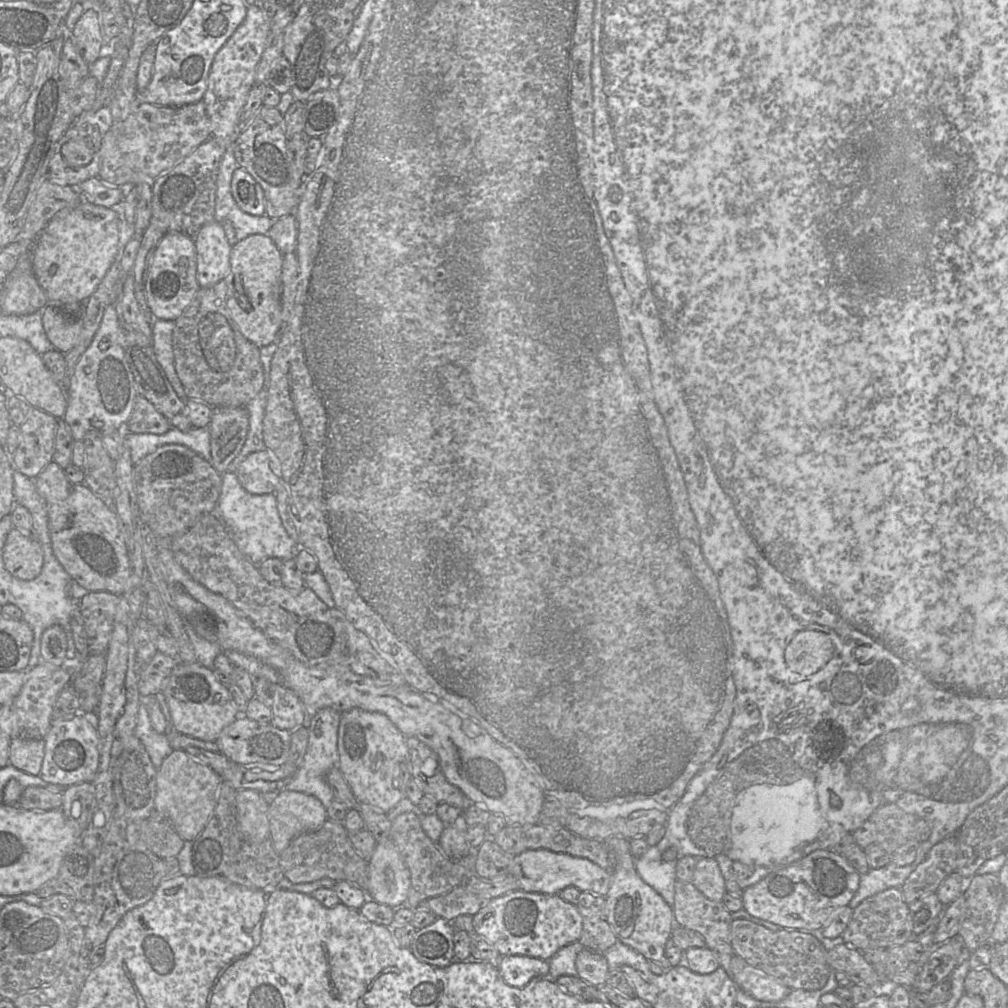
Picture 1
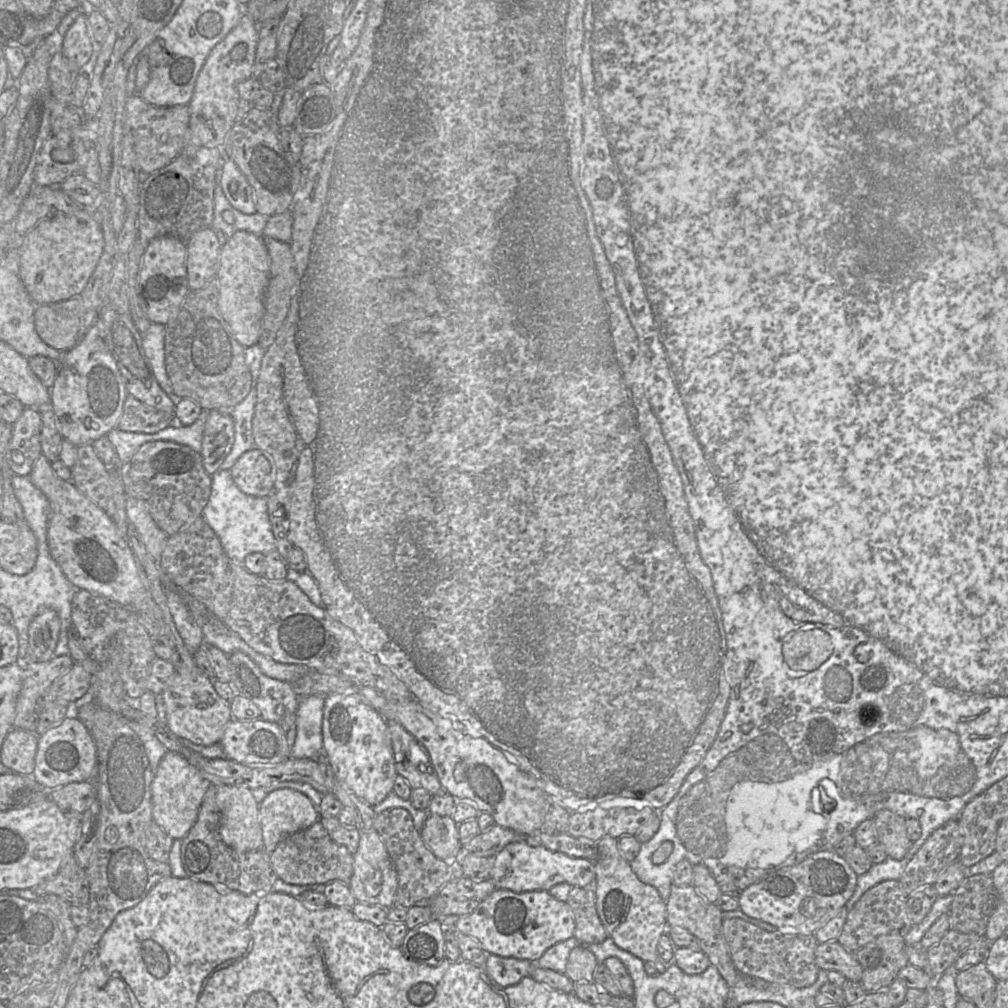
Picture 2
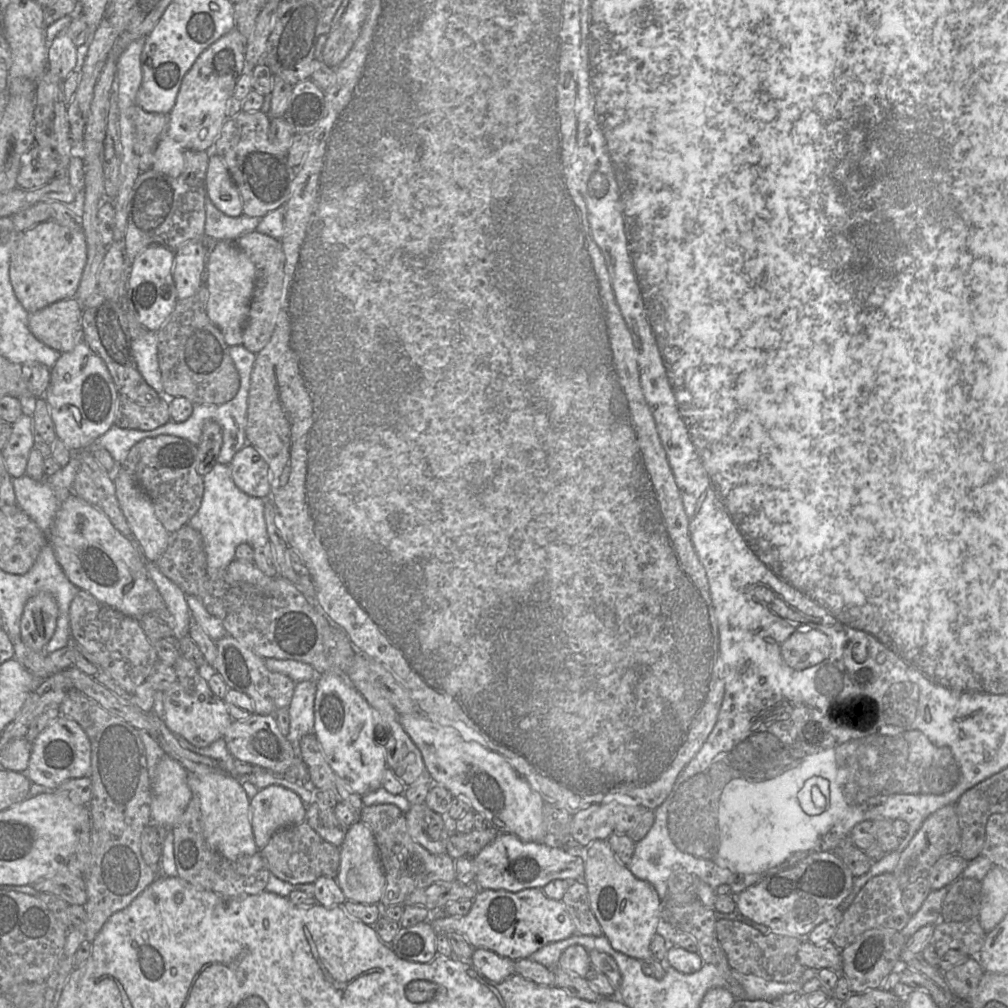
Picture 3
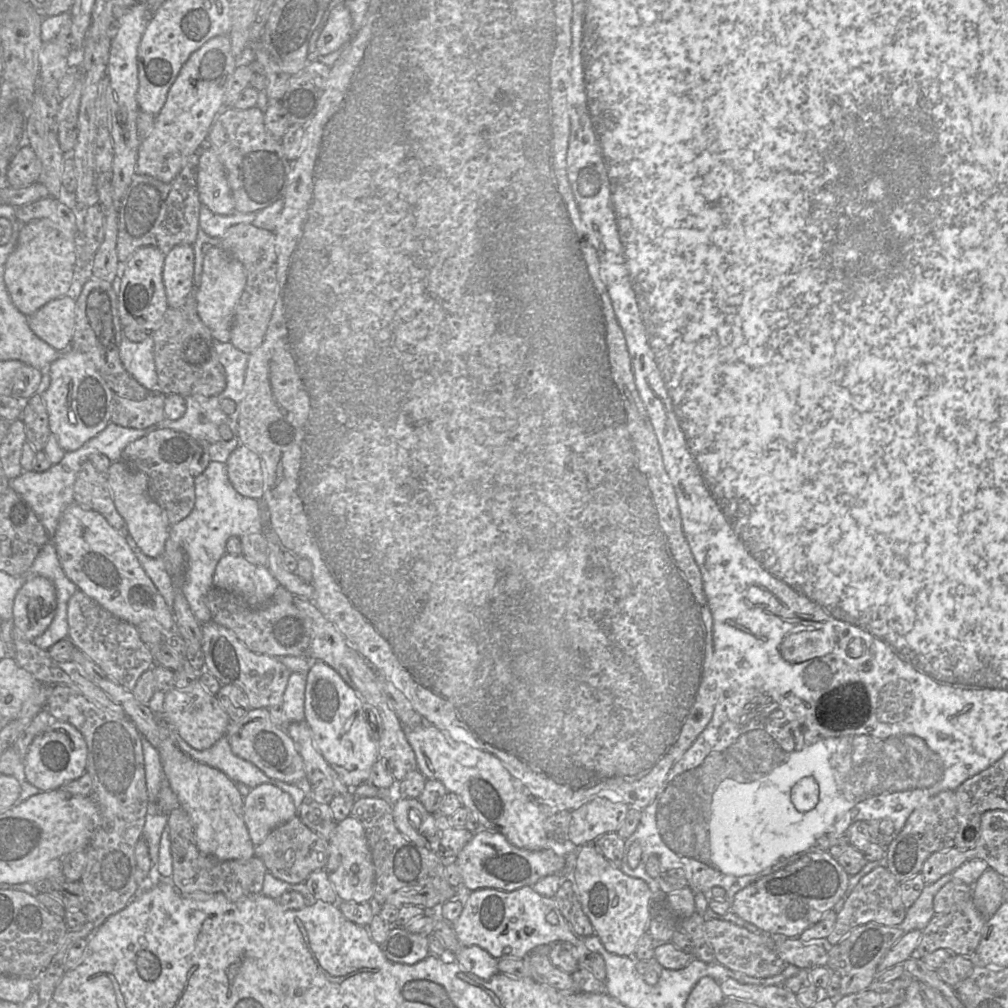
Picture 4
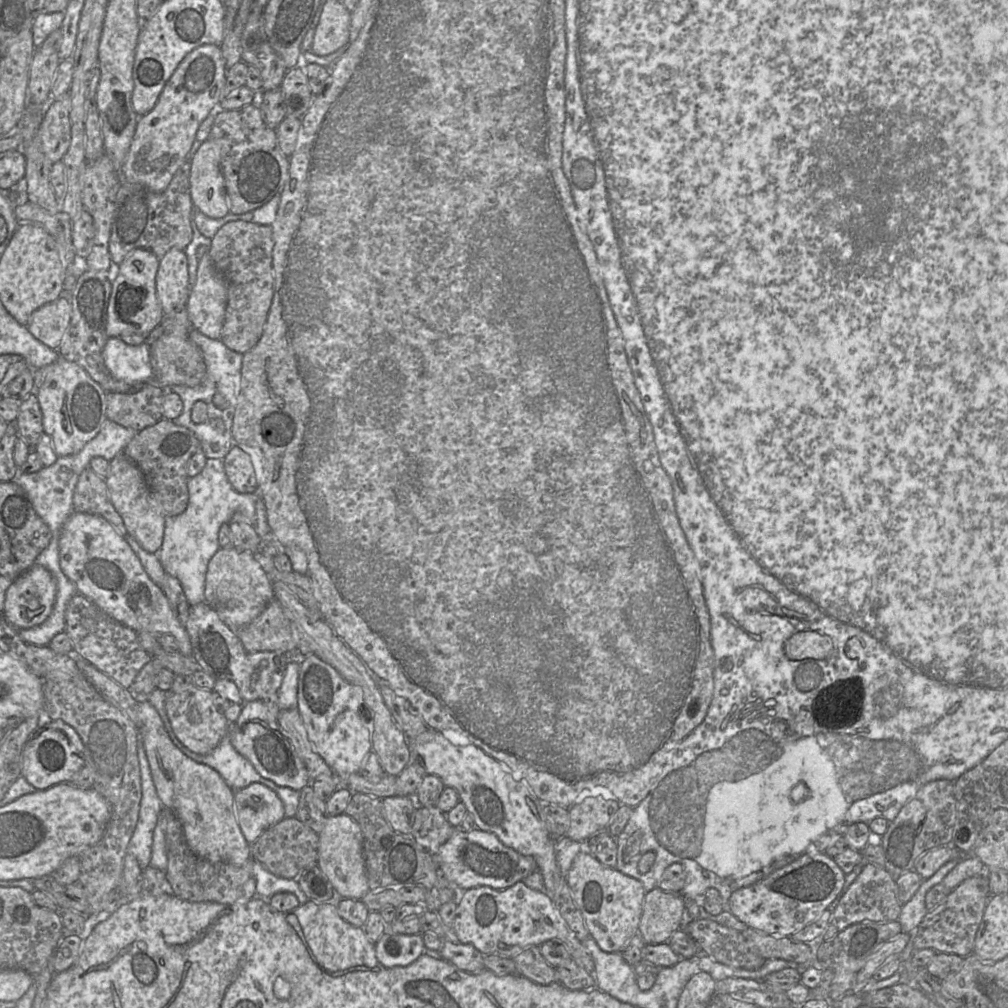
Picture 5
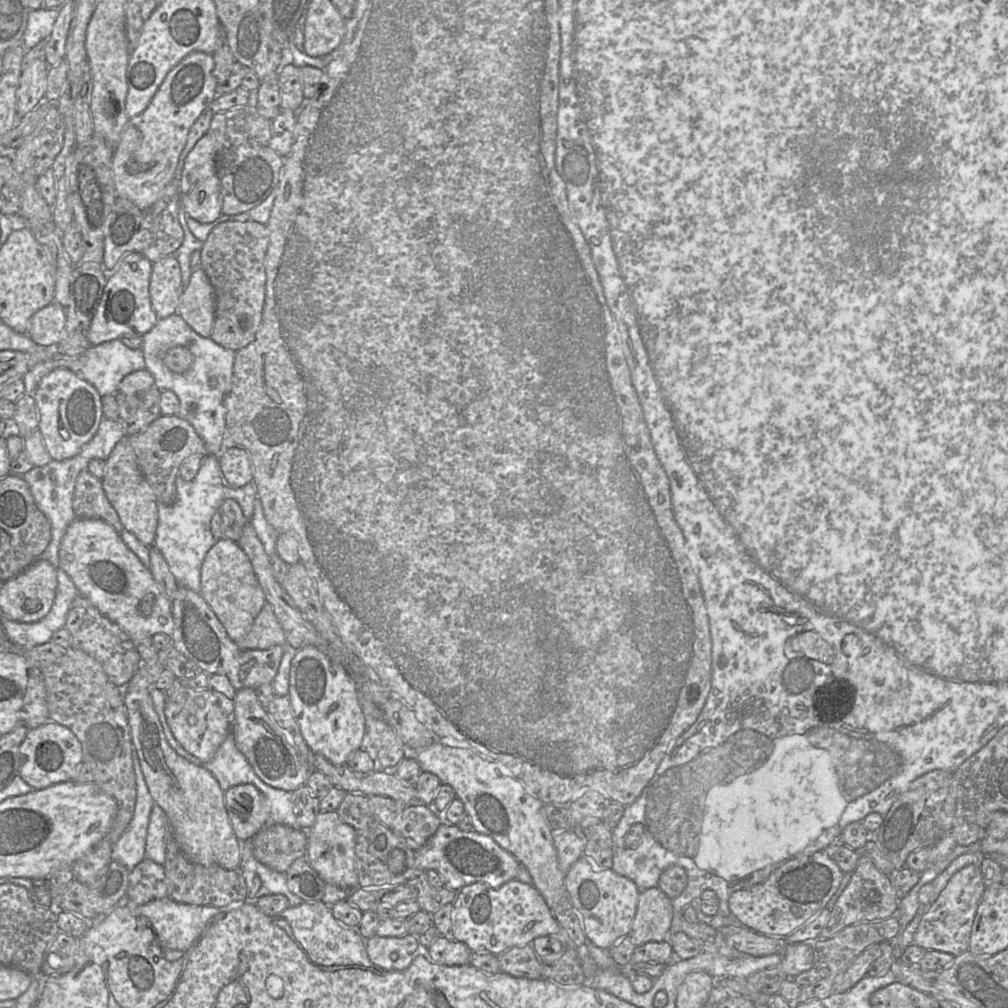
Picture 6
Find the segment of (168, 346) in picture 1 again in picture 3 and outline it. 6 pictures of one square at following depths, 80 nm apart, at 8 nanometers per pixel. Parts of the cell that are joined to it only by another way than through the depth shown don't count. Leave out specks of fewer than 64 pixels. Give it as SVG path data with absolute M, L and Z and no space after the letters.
M148 331L139 339L132 339L132 354L137 369L145 382L158 394L163 395L161 373L157 358L156 331Z

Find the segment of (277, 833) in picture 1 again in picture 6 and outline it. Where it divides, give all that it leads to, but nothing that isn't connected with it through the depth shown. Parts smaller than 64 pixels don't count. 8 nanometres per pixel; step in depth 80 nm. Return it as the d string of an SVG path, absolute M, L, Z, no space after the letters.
M253 784L229 788L224 792L224 802L231 826L239 840L252 840L269 819L270 802Z

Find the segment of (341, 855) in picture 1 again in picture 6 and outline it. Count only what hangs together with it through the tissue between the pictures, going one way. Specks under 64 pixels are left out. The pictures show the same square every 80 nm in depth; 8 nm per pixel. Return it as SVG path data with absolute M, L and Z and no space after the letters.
M275 824L264 827L252 839L255 858L268 868L286 873L299 858L306 858L306 830Z

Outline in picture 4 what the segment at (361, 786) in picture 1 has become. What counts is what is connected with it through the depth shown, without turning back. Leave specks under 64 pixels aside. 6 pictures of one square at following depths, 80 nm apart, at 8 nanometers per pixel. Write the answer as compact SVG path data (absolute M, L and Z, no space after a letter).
M312 661L306 674L305 721L311 729L317 749L347 787L355 789L368 782L372 766L379 759L375 713L333 668L320 661Z

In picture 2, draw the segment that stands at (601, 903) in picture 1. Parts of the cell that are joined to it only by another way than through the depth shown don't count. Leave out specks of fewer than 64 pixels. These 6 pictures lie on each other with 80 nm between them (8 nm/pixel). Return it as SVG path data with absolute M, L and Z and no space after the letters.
M573 886L566 903L575 915L574 937L582 945L600 943L608 938L597 913L593 889Z

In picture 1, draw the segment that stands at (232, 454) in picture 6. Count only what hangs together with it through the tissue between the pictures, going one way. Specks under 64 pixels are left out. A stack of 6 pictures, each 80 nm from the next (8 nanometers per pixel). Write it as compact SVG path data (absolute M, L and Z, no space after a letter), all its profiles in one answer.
M266 449L247 455L234 473L247 492L258 495L275 493L280 479L279 463Z

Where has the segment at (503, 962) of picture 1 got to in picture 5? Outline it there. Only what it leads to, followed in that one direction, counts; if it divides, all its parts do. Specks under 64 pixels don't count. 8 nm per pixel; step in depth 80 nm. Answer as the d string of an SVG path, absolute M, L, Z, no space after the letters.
M443 940L439 952L434 954L464 972L484 971L484 955L471 944Z

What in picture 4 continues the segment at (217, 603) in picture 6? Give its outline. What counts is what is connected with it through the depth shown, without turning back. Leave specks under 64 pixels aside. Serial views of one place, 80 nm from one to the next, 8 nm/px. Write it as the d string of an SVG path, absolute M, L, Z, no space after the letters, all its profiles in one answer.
M226 553L213 575L214 588L231 592L247 606L264 606L275 594L279 583L266 566L250 563L243 555Z

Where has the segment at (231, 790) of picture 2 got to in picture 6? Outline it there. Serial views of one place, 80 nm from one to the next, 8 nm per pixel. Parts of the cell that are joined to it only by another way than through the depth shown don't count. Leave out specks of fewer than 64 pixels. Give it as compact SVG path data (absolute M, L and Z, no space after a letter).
M143 665L138 668L124 694L131 740L149 792L166 813L174 839L182 853L203 866L239 869L239 839L231 826L224 791L211 772L177 754L169 745L150 697L151 685Z

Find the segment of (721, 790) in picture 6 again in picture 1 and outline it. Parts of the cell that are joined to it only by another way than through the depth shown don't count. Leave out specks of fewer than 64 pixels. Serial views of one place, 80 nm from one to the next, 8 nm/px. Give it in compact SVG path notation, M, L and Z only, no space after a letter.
M803 778L788 785L759 784L749 787L740 797L733 814L733 843L727 856L747 865L779 864L796 849L813 840L822 829L822 810L811 778Z

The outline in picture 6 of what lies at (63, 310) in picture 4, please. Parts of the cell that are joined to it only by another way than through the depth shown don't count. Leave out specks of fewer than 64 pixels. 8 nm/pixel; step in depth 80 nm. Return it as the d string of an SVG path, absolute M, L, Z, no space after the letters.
M51 303L30 318L27 334L39 346L56 347L62 338L65 324L65 308L58 303Z

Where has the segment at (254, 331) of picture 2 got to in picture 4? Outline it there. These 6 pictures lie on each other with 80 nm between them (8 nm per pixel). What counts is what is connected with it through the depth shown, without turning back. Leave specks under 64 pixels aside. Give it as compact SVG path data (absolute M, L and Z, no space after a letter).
M221 247L210 248L204 255L201 284L195 293L196 309L200 320L217 342L229 342L235 309L245 288L246 279L242 263L232 258Z

